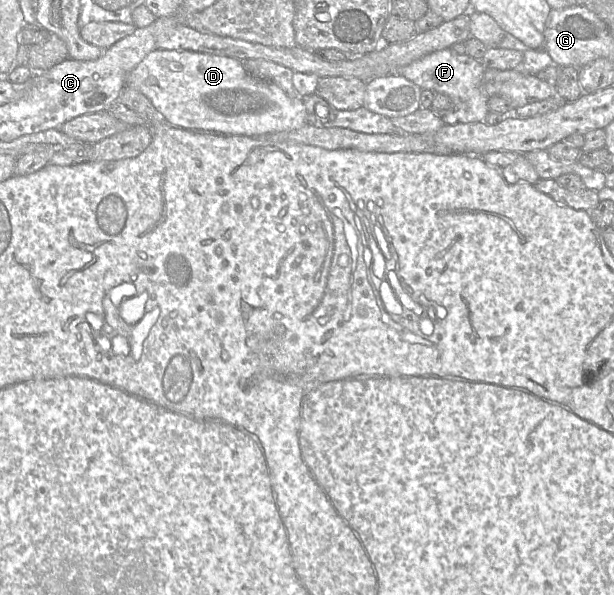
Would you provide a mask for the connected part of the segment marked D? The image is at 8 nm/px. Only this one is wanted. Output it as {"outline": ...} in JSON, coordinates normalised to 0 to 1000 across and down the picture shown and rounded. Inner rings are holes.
{"outline":[[[252,82],[205,129],[204,146],[226,153],[282,212],[368,227],[433,229],[482,218],[500,205],[495,166],[471,163],[443,138],[420,133],[388,99],[301,84]]]}

